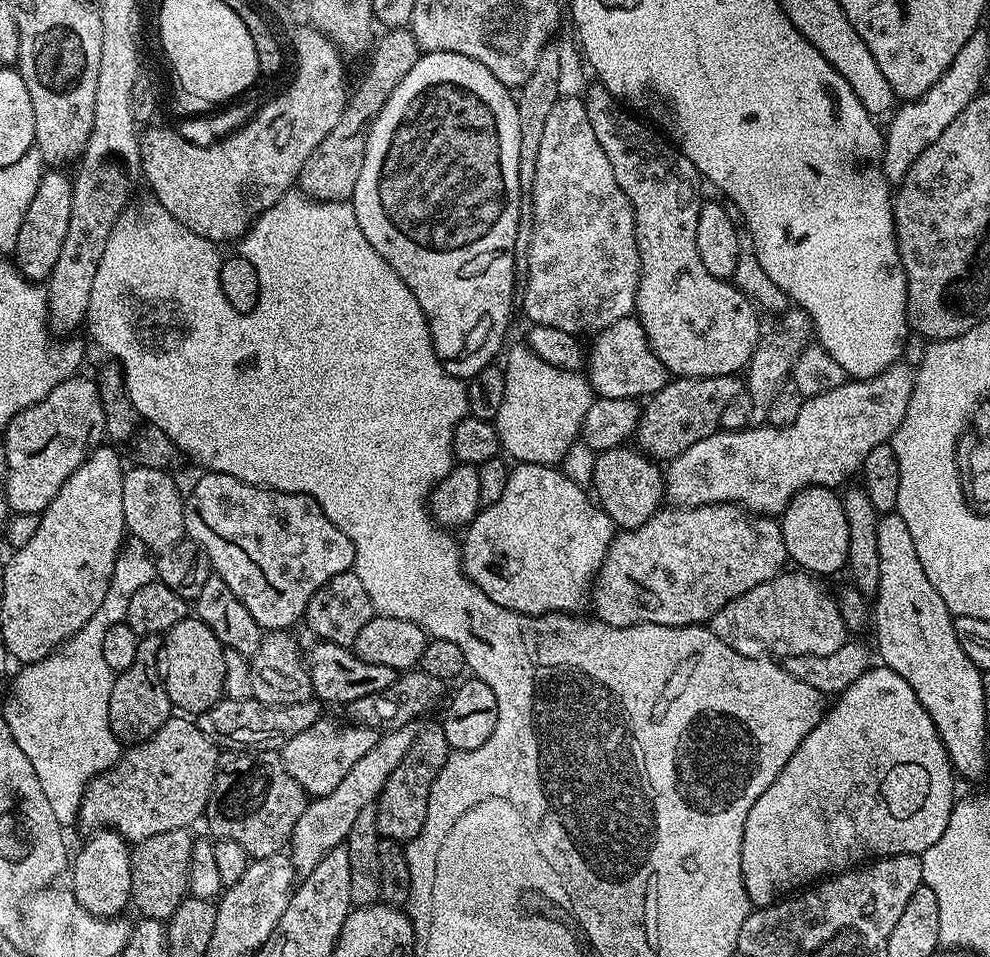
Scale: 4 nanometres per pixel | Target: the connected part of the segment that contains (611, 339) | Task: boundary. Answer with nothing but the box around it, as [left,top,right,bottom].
[586,315,669,401]

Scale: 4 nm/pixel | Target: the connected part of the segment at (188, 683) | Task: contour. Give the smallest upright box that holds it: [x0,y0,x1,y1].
[162,618,226,714]

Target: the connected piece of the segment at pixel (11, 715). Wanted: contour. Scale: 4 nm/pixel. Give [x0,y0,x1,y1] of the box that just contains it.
[2,535,157,826]

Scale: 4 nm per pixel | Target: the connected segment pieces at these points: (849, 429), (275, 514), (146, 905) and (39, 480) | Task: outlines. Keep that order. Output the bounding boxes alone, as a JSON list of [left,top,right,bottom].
[[666,362,913,518],[184,471,356,630],[130,828,194,922],[2,374,104,514]]

